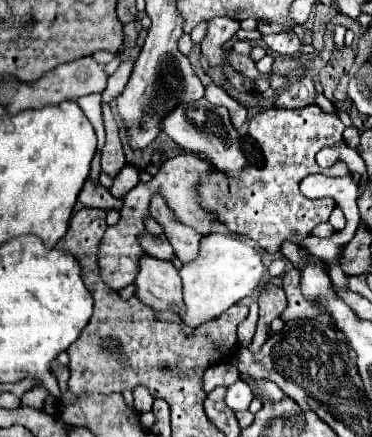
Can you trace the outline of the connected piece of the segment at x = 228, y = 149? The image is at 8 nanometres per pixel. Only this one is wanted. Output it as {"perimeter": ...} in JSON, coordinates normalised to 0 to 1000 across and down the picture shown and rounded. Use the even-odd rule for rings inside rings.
{"perimeter":[[[551,224],[513,233],[513,238],[481,238],[470,256],[454,256],[438,270],[438,302],[465,316],[487,339],[508,348],[530,348],[546,357],[562,357],[562,366],[599,394],[642,407],[653,384],[664,380],[664,366],[642,339],[642,307],[632,288],[616,275],[616,256],[605,243],[578,243],[556,233]]]}

